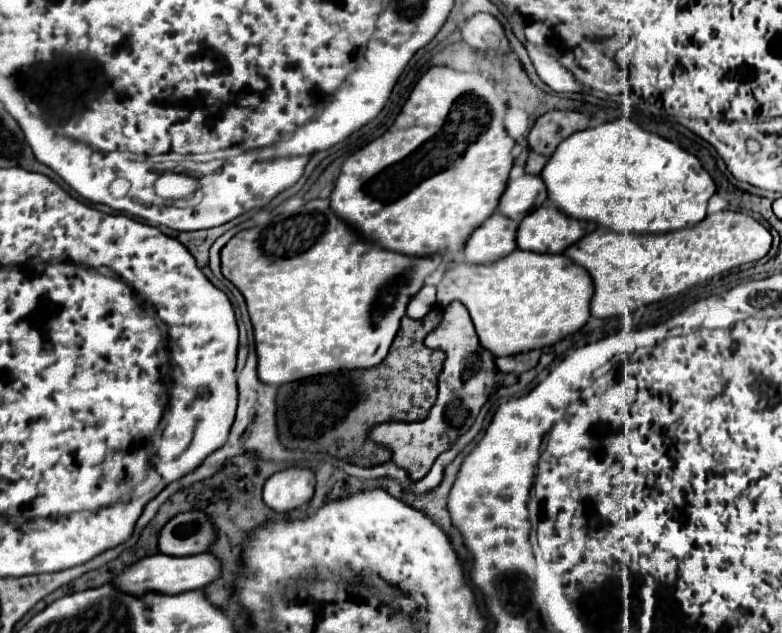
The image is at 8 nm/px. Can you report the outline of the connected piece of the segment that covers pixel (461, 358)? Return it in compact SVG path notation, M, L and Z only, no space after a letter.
M453 301L445 307L441 323L425 337L425 345L431 349L443 349L447 353L443 369L437 377L439 395L431 413L427 415L427 419L419 423L387 421L387 423L379 423L379 427L373 427L371 431L371 439L375 439L375 443L383 443L383 447L391 447L391 461L397 467L405 469L411 481L423 479L429 473L433 461L443 451L447 451L463 433L469 431L481 407L487 403L487 399L495 389L513 385L517 381L517 375L505 375L497 371L493 363L493 355L479 345L469 311L463 309L459 301Z

